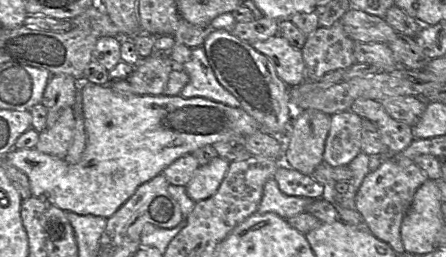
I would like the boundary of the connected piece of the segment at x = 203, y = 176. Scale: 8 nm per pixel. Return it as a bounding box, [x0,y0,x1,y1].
[185,156,230,202]

